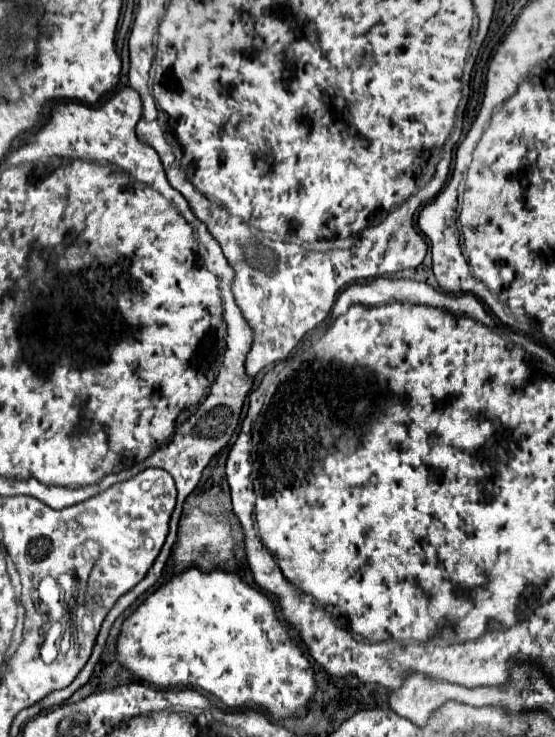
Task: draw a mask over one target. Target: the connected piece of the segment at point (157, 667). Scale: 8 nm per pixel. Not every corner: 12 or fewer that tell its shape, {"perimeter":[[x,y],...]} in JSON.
{"perimeter":[[188,568],[124,622],[158,688],[304,716],[314,670],[270,598]]}

